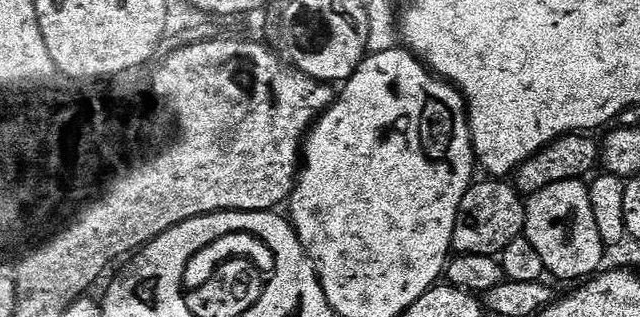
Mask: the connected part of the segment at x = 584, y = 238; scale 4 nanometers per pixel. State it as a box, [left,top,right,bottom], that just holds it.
[523,179,607,281]

